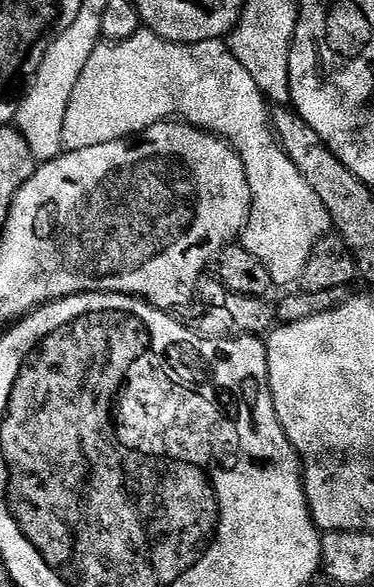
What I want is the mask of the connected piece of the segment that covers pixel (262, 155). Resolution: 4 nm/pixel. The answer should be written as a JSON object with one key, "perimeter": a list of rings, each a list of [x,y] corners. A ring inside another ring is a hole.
{"perimeter":[[[144,28],[139,34],[130,36],[130,40],[97,46],[86,68],[82,68],[82,76],[78,76],[74,96],[70,96],[62,140],[65,151],[94,148],[94,144],[110,144],[114,140],[130,138],[154,124],[169,120],[179,120],[189,126],[197,126],[199,130],[207,130],[236,149],[246,168],[252,192],[252,215],[242,235],[242,245],[266,264],[266,270],[277,287],[299,283],[310,256],[333,229],[332,217],[322,200],[318,200],[318,192],[306,184],[306,176],[294,168],[294,160],[286,156],[276,139],[270,106],[263,92],[223,41],[206,40],[198,44],[168,42]]]}

